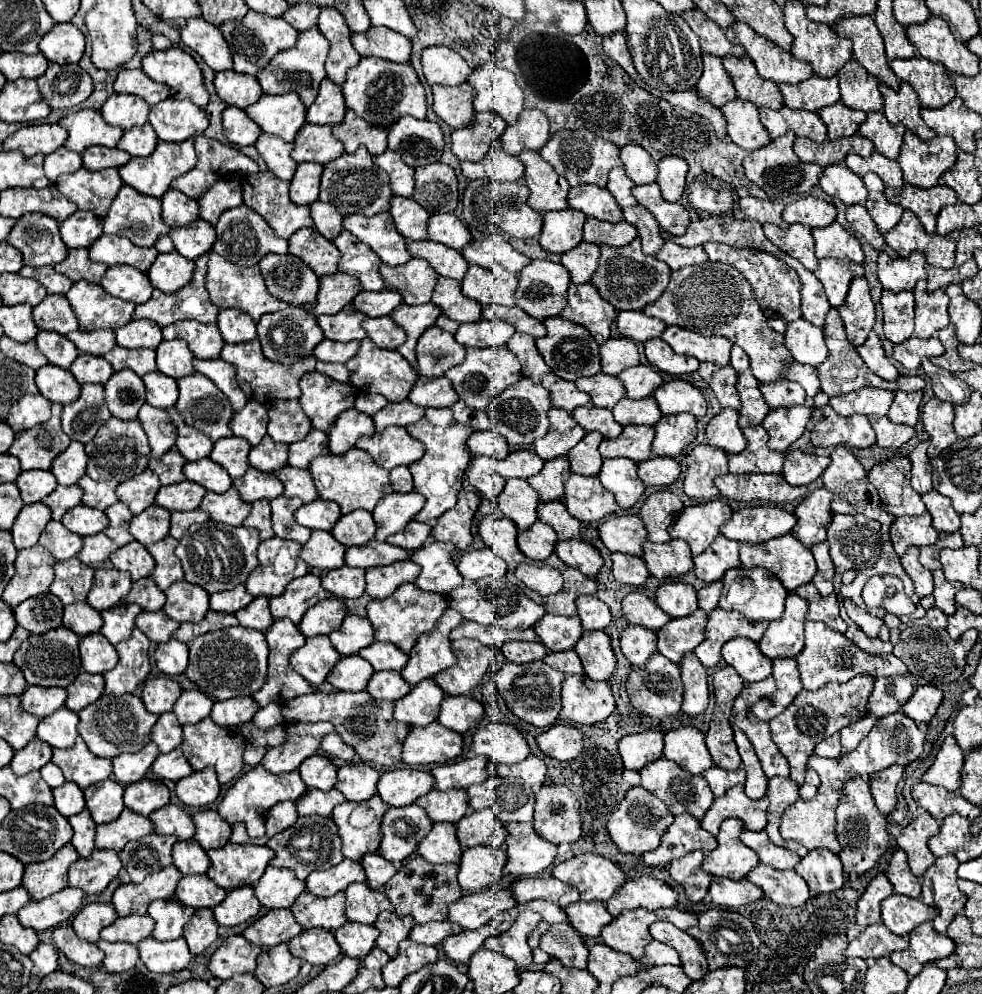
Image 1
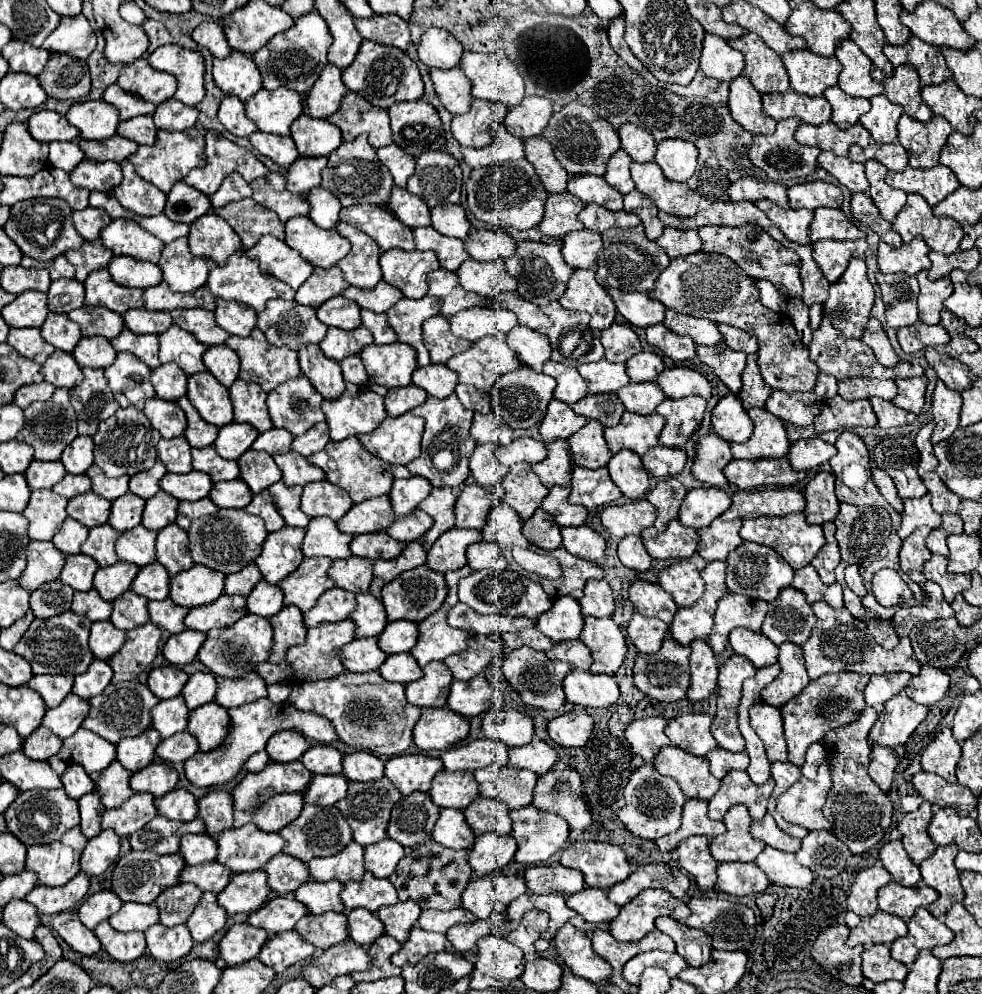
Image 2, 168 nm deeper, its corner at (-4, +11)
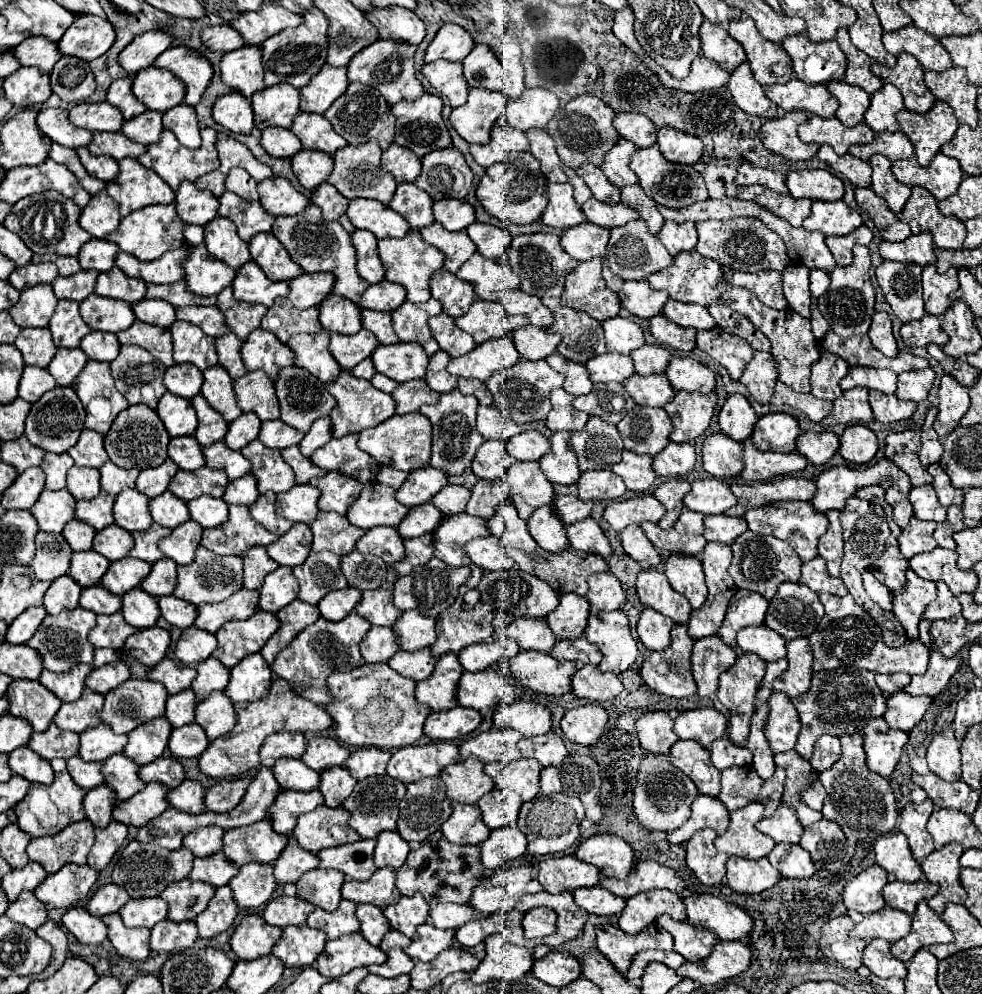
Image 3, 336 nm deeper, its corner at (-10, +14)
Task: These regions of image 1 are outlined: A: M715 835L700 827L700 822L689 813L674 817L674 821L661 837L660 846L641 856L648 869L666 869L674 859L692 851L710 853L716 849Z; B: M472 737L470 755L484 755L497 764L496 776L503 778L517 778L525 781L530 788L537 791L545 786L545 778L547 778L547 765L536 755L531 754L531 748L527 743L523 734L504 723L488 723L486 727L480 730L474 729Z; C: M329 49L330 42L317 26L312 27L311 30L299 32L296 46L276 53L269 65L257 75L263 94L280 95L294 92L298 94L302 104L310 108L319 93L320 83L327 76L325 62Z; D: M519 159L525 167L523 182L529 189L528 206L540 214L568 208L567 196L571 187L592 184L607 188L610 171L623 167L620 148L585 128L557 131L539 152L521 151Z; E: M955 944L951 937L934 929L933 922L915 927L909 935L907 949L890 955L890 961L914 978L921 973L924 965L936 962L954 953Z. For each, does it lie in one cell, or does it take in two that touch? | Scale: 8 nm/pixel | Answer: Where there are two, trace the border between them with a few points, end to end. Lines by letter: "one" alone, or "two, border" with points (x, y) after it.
A: one
B: two, border (530, 754), (513, 764), (497, 764)
C: one
D: two, border (539, 152), (555, 170), (571, 186)
E: one

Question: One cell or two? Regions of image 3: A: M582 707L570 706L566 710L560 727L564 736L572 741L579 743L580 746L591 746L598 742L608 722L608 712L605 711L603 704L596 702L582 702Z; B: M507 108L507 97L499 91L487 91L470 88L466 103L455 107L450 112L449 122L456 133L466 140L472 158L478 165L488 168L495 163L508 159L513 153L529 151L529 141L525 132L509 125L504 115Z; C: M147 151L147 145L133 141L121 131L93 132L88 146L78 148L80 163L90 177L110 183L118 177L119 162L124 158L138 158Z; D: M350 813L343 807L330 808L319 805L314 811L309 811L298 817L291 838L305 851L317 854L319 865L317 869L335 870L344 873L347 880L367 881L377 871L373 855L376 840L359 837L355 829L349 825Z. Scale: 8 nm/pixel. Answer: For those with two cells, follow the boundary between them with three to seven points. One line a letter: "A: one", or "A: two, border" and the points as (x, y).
A: one
B: two, border (503, 115), (493, 124), (489, 140), (486, 144), (469, 144)
C: two, border (87, 146), (92, 153), (111, 156), (118, 162)
D: two, border (360, 838), (346, 844), (322, 848), (316, 853)

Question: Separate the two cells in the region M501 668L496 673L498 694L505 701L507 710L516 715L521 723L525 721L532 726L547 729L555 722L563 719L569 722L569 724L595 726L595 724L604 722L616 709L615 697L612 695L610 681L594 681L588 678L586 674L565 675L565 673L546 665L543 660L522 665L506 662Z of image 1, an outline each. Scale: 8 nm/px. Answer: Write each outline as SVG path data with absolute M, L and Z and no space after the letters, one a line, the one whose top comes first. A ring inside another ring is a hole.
M543 660L520 665L506 662L496 673L498 694L505 701L506 708L520 720L539 728L549 728L560 721L562 709L561 684L565 673L546 665Z
M565 675L561 684L560 719L569 724L595 726L616 709L610 681L594 681L586 676Z

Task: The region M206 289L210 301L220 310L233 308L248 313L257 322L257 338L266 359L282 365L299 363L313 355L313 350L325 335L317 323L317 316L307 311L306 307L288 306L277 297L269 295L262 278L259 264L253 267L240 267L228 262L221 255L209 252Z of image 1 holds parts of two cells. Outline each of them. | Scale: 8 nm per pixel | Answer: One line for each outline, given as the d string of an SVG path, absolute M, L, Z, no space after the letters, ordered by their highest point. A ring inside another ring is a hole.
M209 252L206 289L208 290L210 301L220 310L233 308L234 310L244 311L255 322L259 322L264 314L275 313L275 311L288 308L288 303L281 302L277 297L268 294L259 264L253 265L253 267L236 266L221 255L213 252Z
M288 306L284 310L262 315L257 322L257 338L266 359L282 365L292 365L313 355L314 348L325 339L325 335L317 323L317 316L309 313L306 307Z

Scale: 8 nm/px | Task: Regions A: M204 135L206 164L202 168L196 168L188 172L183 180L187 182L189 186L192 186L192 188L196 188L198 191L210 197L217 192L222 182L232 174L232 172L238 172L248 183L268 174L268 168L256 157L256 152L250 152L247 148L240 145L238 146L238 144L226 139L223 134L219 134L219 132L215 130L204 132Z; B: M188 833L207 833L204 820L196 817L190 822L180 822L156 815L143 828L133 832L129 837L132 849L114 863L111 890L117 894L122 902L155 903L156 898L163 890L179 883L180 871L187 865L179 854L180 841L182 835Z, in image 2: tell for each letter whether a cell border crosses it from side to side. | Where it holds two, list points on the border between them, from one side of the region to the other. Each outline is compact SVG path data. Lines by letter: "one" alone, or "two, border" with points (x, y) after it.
A: one
B: two, border (132, 849), (150, 849), (160, 854), (178, 853)

